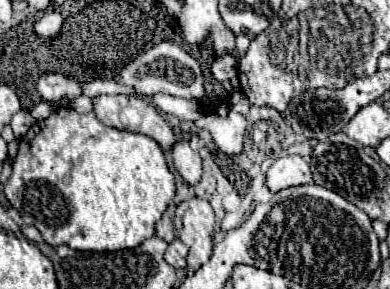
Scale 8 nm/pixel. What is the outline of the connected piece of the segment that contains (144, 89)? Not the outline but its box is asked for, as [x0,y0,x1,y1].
[116,41,204,101]

